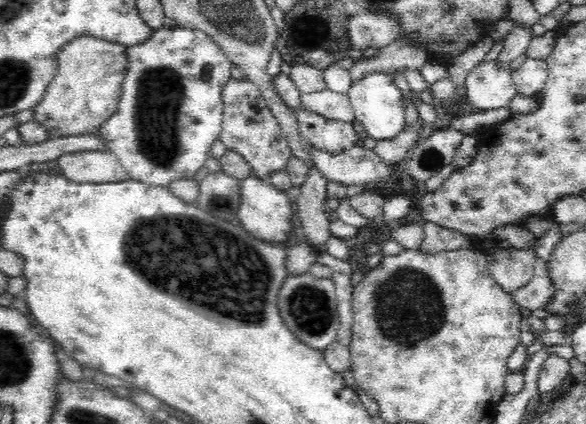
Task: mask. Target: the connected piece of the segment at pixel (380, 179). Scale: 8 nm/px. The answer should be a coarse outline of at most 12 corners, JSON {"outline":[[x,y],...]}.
{"outline":[[361,143],[329,154],[309,145],[318,170],[342,185],[385,186],[394,171]]}

